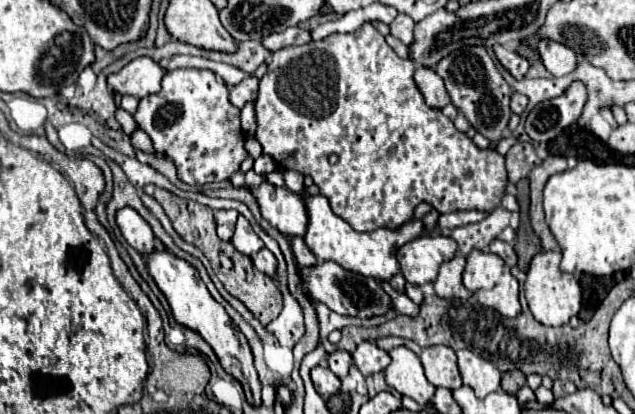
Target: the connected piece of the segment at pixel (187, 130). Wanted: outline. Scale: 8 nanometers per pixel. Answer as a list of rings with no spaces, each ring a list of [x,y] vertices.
[[[168,71],[162,79],[160,93],[140,99],[134,119],[152,139],[156,153],[170,157],[178,169],[180,181],[188,185],[230,179],[248,157],[244,147],[246,137],[240,127],[240,109],[230,103],[226,83],[212,71]]]

